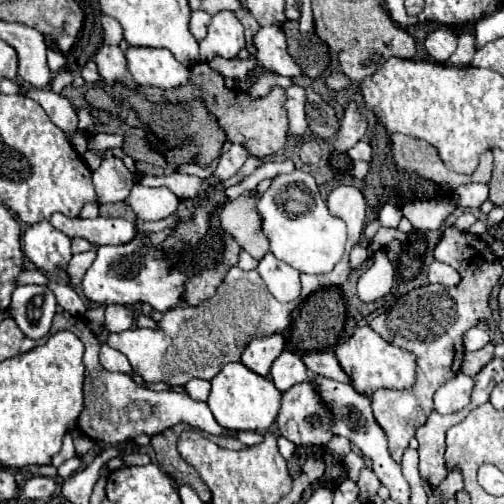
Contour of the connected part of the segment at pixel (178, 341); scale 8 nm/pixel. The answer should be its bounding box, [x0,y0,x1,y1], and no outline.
[107,268,293,386]

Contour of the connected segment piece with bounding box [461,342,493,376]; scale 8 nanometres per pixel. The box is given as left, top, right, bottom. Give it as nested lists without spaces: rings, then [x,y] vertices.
[[[489,342],[487,346],[483,346],[481,350],[475,352],[465,352],[465,360],[461,366],[461,372],[467,376],[475,376],[487,362],[491,362],[493,358],[493,344]]]

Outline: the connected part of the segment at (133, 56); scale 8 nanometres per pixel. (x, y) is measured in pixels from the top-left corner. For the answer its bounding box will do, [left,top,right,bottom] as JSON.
[127,48,189,88]

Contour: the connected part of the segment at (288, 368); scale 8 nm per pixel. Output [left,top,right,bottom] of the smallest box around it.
[271,350,311,392]

